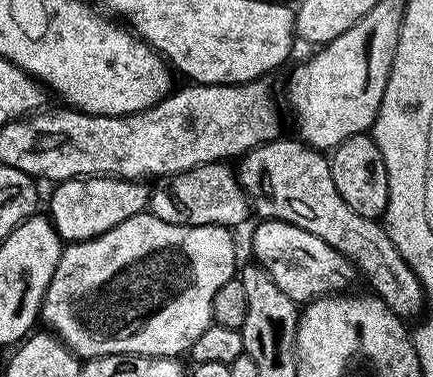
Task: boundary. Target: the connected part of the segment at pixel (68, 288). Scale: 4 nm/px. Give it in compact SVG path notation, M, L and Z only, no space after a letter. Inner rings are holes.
M146 212L131 216L131 220L123 220L123 224L115 224L98 238L70 242L62 249L55 276L51 276L51 284L43 296L40 321L46 322L49 325L46 327L82 360L102 358L108 354L142 354L148 358L177 358L188 355L191 344L195 344L201 333L207 332L207 328L214 325L213 301L219 288L223 288L223 284L227 284L227 280L231 280L238 273L239 261L237 262L237 246L233 243L233 234L234 231L228 226L167 224L167 220L159 220L151 212Z

